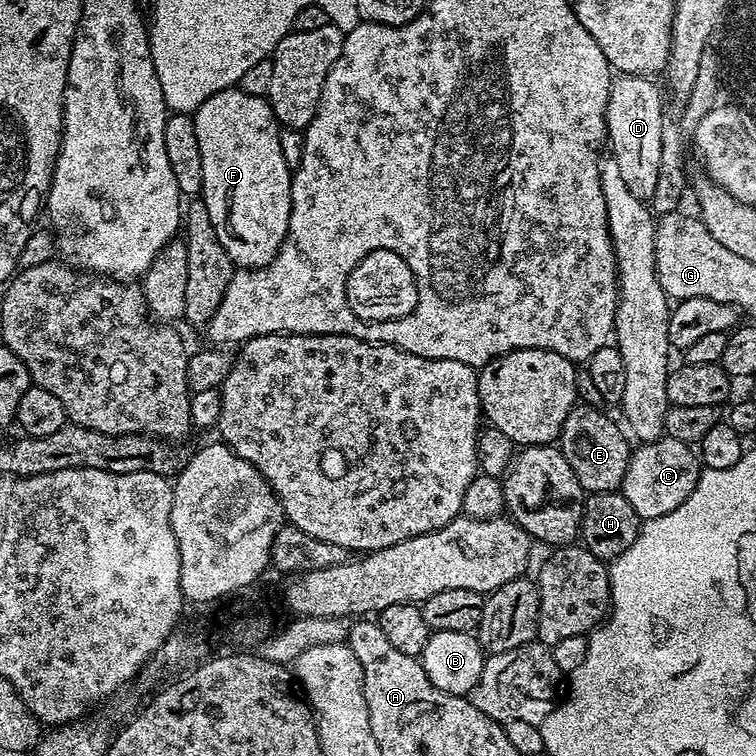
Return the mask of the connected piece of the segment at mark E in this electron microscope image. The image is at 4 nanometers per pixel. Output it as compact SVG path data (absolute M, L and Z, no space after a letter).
M577 403L566 416L566 422L560 431L560 452L566 458L566 462L570 462L574 478L578 478L578 482L588 494L615 492L626 478L626 466L630 455L629 437L625 429L619 423L616 425L606 413L607 411L591 408L586 403Z

